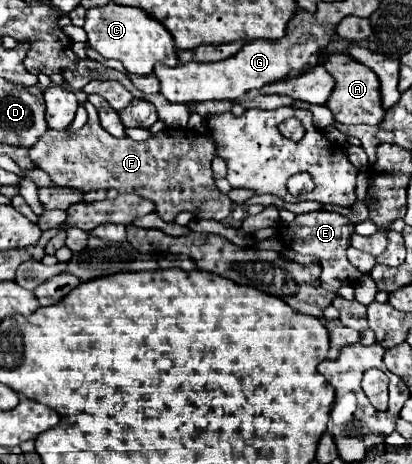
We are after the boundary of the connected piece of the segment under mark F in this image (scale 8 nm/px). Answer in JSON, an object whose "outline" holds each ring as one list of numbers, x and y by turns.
{"outline":[[85,103,89,121,77,133,69,135,65,131,49,129,37,145,29,149,31,161,47,171,51,179,61,187,77,187,81,191,93,189,117,189,119,193,137,193,155,203,155,211,163,221,173,221,177,213,189,211,197,219,225,221,233,211,233,201,221,193,215,185,211,159,215,157,215,147,191,129,161,131,147,141,133,141,129,137,117,139,109,135,97,117,97,109]]}

